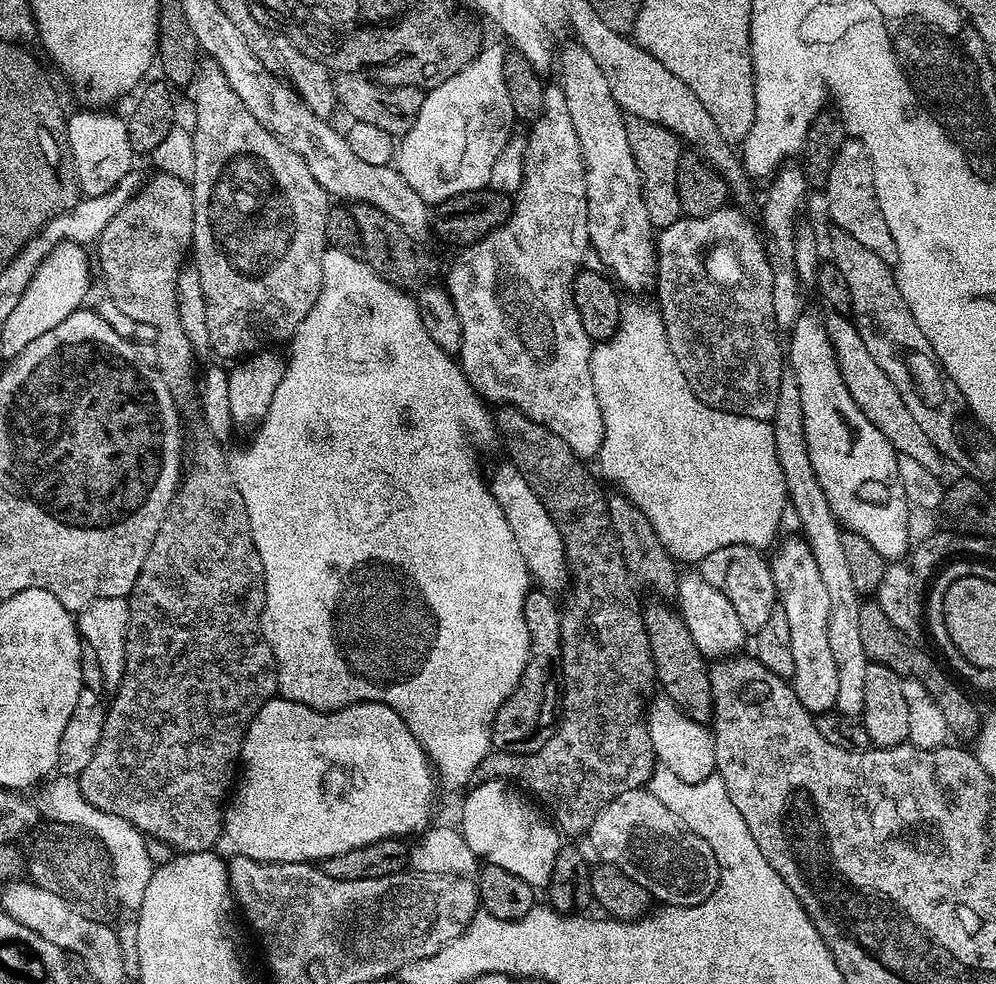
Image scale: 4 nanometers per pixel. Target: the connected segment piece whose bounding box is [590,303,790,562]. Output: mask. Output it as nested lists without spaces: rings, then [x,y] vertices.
[[[644,304],[623,305],[620,314],[620,325],[616,327],[616,332],[611,338],[599,341],[592,350],[590,374],[594,383],[595,394],[598,397],[598,404],[602,409],[602,422],[604,437],[600,447],[598,463],[600,463],[599,475],[605,481],[617,484],[619,491],[628,497],[646,518],[650,518],[650,526],[654,526],[654,534],[662,542],[664,549],[669,556],[677,562],[692,560],[699,562],[706,558],[706,554],[714,554],[722,546],[734,546],[735,544],[745,544],[751,548],[767,549],[767,544],[772,539],[777,539],[776,531],[780,528],[780,519],[784,516],[784,508],[789,507],[790,501],[785,490],[785,475],[782,474],[782,466],[778,462],[778,450],[774,450],[774,430],[771,423],[758,418],[740,417],[738,414],[723,412],[703,404],[690,388],[690,383],[682,374],[680,365],[676,362],[674,354],[667,340],[665,324],[659,311],[655,307],[647,308]]]

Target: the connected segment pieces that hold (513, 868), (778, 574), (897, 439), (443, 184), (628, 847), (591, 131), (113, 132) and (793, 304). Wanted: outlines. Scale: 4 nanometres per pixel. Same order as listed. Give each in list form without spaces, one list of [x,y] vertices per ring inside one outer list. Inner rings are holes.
[[[491,780],[469,787],[458,829],[466,845],[481,861],[502,866],[502,870],[518,874],[522,882],[530,882],[533,888],[540,890],[547,885],[554,870],[554,858],[562,847],[562,836],[547,815],[540,816],[541,809],[523,791],[515,790],[520,791],[507,780]]]
[[[782,540],[780,549],[771,553],[770,563],[779,607],[786,610],[786,622],[790,622],[790,646],[794,650],[794,674],[790,683],[798,702],[808,712],[830,712],[835,709],[838,698],[838,670],[834,666],[834,654],[830,654],[826,586],[822,583],[822,574],[818,574],[818,562],[814,562],[808,541]]]
[[[829,311],[823,317],[824,329],[830,338],[830,346],[834,346],[834,358],[838,358],[838,370],[842,370],[842,382],[846,382],[846,390],[850,390],[850,398],[858,402],[858,410],[882,430],[882,434],[890,442],[890,446],[897,454],[906,454],[909,458],[915,458],[930,474],[944,478],[950,471],[944,456],[926,438],[922,426],[918,426],[917,420],[910,415],[906,402],[902,402],[902,394],[886,378],[886,374],[879,368],[878,362],[874,362],[874,357],[866,350],[866,345],[862,343],[862,334],[858,334],[855,320],[839,312]]]
[[[488,44],[485,48],[483,45],[477,51],[476,57],[465,68],[458,70],[458,74],[424,92],[422,110],[418,110],[414,126],[410,126],[405,136],[399,137],[398,151],[394,157],[395,167],[430,206],[438,205],[458,194],[489,187],[488,179],[494,162],[514,133],[510,94],[506,90],[504,77],[505,59],[506,51],[504,52],[502,45]]]
[[[635,788],[618,794],[596,815],[586,836],[592,839],[592,848],[603,863],[618,866],[661,905],[698,906],[714,894],[720,881],[720,867],[710,842],[681,824],[679,816],[666,810],[650,790]]]
[[[569,42],[561,52],[559,49],[558,68],[559,64],[558,84],[566,94],[566,106],[574,121],[574,134],[578,134],[586,174],[591,251],[600,255],[605,264],[603,267],[625,293],[644,292],[653,287],[657,278],[657,257],[654,255],[654,229],[640,193],[638,166],[626,138],[625,113],[620,111],[618,102],[614,102],[610,94],[606,74],[602,74],[598,62],[586,54],[582,45]]]
[[[80,110],[67,117],[68,145],[74,162],[76,177],[80,183],[81,193],[85,197],[106,194],[113,190],[126,174],[133,171],[134,153],[127,134],[127,119],[119,120],[111,116],[108,110]]]
[[[792,162],[785,163],[771,177],[768,193],[764,196],[764,228],[763,235],[769,236],[766,240],[767,253],[771,259],[773,270],[773,306],[774,318],[780,330],[791,330],[796,324],[796,319],[805,311],[804,296],[800,293],[802,281],[796,275],[796,267],[792,261],[792,243],[796,237],[796,225],[800,207],[804,204],[804,191],[810,185],[801,169],[792,165]]]

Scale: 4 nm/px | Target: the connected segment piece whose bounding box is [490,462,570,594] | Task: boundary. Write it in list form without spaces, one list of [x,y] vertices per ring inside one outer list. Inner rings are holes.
[[[503,462],[492,472],[490,487],[498,506],[502,506],[502,514],[506,514],[506,522],[510,522],[510,531],[518,542],[518,550],[528,567],[529,577],[536,580],[541,589],[549,594],[563,593],[570,583],[568,575],[568,559],[562,542],[562,534],[558,534],[558,526],[554,526],[554,518],[546,514],[546,506],[538,502],[538,494],[530,490],[530,482],[522,478],[519,470],[510,462]]]

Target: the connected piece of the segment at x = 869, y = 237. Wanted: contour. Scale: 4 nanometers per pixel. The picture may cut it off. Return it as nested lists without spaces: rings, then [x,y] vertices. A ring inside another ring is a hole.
[[[845,139],[842,150],[838,150],[838,158],[834,158],[834,166],[830,166],[826,191],[828,191],[828,212],[836,223],[835,227],[862,242],[866,250],[874,250],[874,254],[878,254],[878,258],[882,258],[887,264],[895,265],[894,238],[890,234],[890,226],[886,226],[886,218],[882,218],[882,210],[878,210],[878,198],[874,190],[874,170],[870,154],[866,154],[866,146],[861,140]]]

